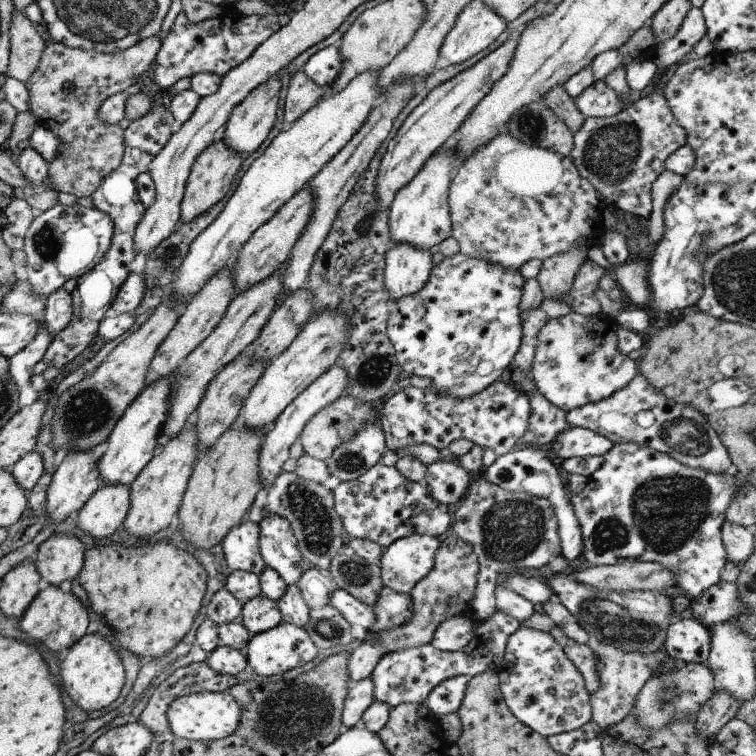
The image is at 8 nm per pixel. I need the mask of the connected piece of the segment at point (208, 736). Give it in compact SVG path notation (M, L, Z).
M223 691L199 692L179 696L167 706L167 724L173 736L192 741L213 741L229 736L239 724L239 706Z

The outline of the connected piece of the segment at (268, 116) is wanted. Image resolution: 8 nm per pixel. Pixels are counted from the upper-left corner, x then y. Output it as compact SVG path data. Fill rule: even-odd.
M271 76L267 82L261 82L259 86L253 88L237 106L232 108L226 120L225 128L219 135L220 138L224 138L225 142L223 144L227 148L231 148L233 152L247 157L261 146L261 142L265 140L265 136L267 136L274 125L280 88L281 82L279 78Z

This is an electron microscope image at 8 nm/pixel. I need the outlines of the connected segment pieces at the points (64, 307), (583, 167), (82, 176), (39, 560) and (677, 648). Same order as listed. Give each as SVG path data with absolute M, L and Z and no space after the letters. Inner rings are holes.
M61 288L47 296L45 306L45 330L53 338L57 332L61 332L72 315L72 302L70 293Z
M653 86L644 94L634 97L633 102L613 116L584 118L581 128L577 132L572 132L572 138L568 157L574 163L579 176L593 186L601 204L613 206L639 218L648 218L651 212L650 186L663 172L663 162L682 144L686 144L685 130L682 130L673 118L662 90Z
M157 35L137 41L122 51L100 53L74 49L47 40L35 72L26 83L28 108L39 126L51 130L63 146L48 162L49 188L69 192L76 198L91 196L110 172L119 166L123 152L123 131L117 124L101 124L97 108L109 96L125 92L149 69L160 47Z
M51 534L36 547L35 568L47 584L59 586L78 576L83 562L83 543L75 534Z
M687 615L669 623L664 636L663 652L685 664L701 664L710 649L710 631Z

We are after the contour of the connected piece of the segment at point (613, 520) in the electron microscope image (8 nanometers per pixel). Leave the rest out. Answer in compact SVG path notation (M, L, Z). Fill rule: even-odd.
M637 443L613 444L601 458L603 462L586 477L585 486L569 496L569 504L579 523L583 542L581 556L585 562L591 567L641 560L657 562L675 574L675 585L681 588L683 595L697 600L702 592L720 580L720 571L726 562L720 526L729 502L745 488L745 481L733 468L723 474L689 468L669 455Z

